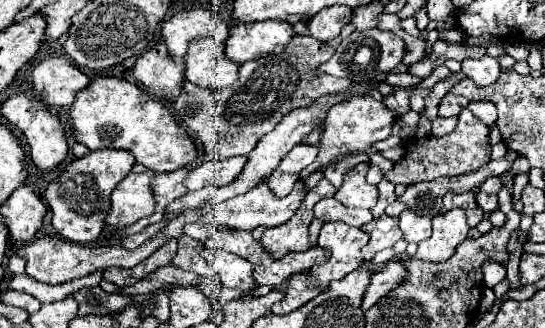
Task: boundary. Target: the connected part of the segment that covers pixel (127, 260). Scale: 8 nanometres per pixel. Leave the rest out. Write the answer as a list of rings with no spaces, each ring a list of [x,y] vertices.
[[[186,210],[182,212],[178,218],[170,220],[156,236],[152,236],[150,240],[146,240],[142,246],[134,248],[134,250],[126,250],[120,244],[118,246],[82,246],[76,242],[68,242],[64,238],[56,238],[56,236],[40,236],[34,238],[30,244],[22,244],[16,248],[16,254],[22,256],[26,260],[26,274],[38,282],[46,282],[46,284],[62,284],[62,282],[70,282],[74,278],[86,276],[94,270],[106,270],[110,266],[122,266],[122,268],[132,268],[136,264],[140,264],[142,260],[146,260],[152,252],[156,252],[168,238],[180,238],[184,232],[184,224],[188,222],[200,222],[200,214],[194,210]]]

